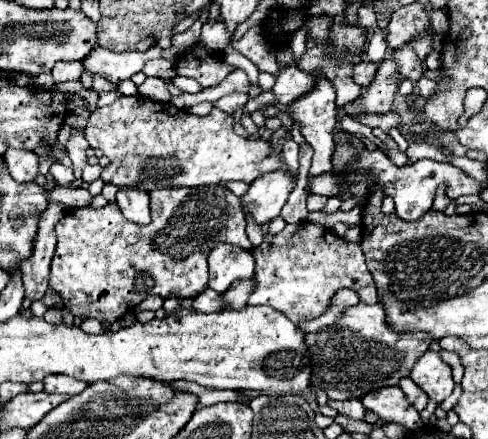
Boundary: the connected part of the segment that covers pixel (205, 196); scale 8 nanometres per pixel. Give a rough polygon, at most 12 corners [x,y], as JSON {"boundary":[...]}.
{"boundary":[[221,184],[153,188],[57,224],[49,288],[113,324],[149,294],[195,298],[207,256],[251,250]]}

